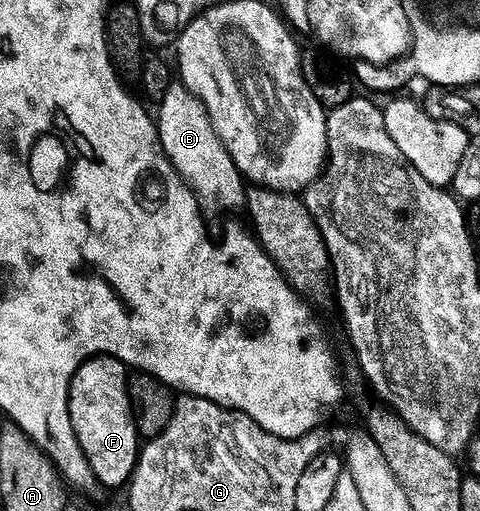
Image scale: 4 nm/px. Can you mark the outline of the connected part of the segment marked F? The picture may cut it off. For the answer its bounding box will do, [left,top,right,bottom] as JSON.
[69,357,141,489]

